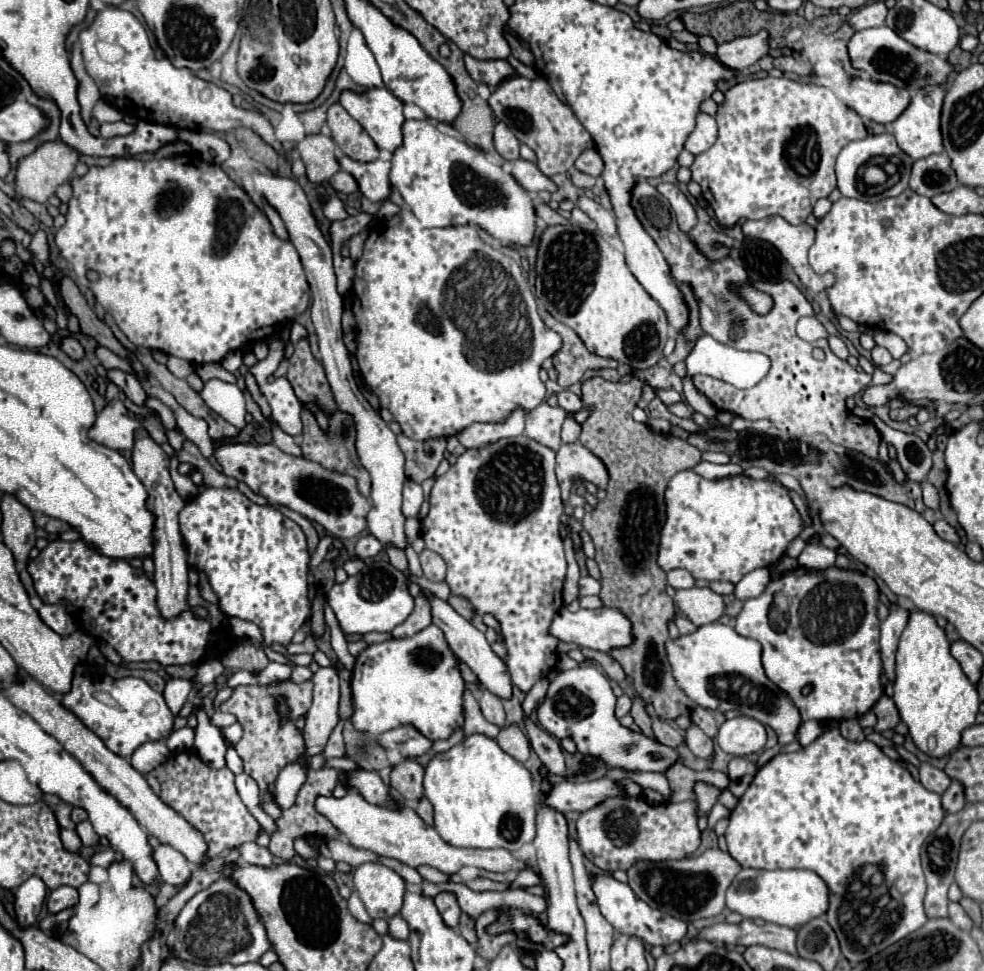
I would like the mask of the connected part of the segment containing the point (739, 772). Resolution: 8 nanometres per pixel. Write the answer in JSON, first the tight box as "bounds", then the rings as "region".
{"bounds":[729,758,757,780],"region":[[[733,758],[729,762],[729,778],[731,780],[737,780],[737,778],[741,778],[745,774],[753,776],[755,772],[757,772],[757,766],[755,766],[753,758]]]}

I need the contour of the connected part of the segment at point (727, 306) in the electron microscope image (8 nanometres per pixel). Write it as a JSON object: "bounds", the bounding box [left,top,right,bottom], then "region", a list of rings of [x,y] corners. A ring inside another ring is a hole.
{"bounds":[631,180,881,458],"region":[[[639,180],[633,188],[633,200],[631,200],[635,214],[643,222],[643,228],[649,232],[649,236],[657,242],[659,250],[663,252],[671,274],[677,284],[689,284],[695,292],[695,298],[699,302],[699,322],[703,332],[711,334],[715,340],[733,346],[737,350],[757,350],[771,358],[771,374],[765,378],[759,386],[749,390],[727,390],[727,388],[711,388],[709,378],[693,378],[695,388],[705,394],[717,410],[731,410],[739,414],[745,420],[771,420],[779,430],[791,432],[793,436],[807,434],[825,434],[831,442],[841,444],[849,450],[863,452],[869,458],[879,458],[877,448],[881,442],[881,436],[877,428],[869,420],[855,418],[847,406],[845,400],[849,396],[857,396],[863,392],[871,376],[865,372],[857,372],[851,368],[845,360],[837,358],[827,340],[817,342],[805,342],[795,334],[795,324],[801,316],[811,316],[813,308],[807,297],[815,297],[815,292],[801,294],[799,286],[793,280],[782,280],[779,282],[762,281],[762,290],[770,294],[774,299],[774,306],[767,314],[757,314],[749,308],[749,304],[735,294],[735,288],[745,284],[749,280],[747,271],[743,264],[739,264],[733,258],[723,260],[709,260],[703,256],[695,242],[679,230],[675,212],[667,198],[663,198],[657,188],[653,188],[647,180]],[[806,297],[806,298],[805,298]],[[813,350],[813,358],[811,356]],[[823,350],[827,354],[827,362],[823,360]]]}

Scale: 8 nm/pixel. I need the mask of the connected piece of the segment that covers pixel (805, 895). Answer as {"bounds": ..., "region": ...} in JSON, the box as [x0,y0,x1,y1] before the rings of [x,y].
{"bounds":[727,868,829,928],"region":[[[743,868],[731,888],[727,888],[727,908],[731,912],[739,912],[745,918],[763,918],[765,922],[773,922],[779,926],[797,928],[827,912],[829,906],[829,888],[825,882],[811,870],[755,870]]]}

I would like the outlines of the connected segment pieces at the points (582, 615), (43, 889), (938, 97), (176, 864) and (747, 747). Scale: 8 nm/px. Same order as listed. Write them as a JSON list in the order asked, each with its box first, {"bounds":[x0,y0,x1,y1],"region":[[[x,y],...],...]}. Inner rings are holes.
[{"bounds":[549,608,633,652],"region":[[[561,608],[549,628],[551,636],[555,636],[561,642],[575,642],[581,648],[593,648],[601,652],[609,652],[611,648],[629,646],[633,642],[631,634],[631,622],[615,608],[599,608],[599,610],[577,610],[569,612],[567,608]]]},{"bounds":[15,876,47,928],"region":[[[31,876],[27,882],[19,886],[15,896],[15,914],[21,928],[33,926],[41,912],[41,906],[47,896],[47,886],[39,876]]]},{"bounds":[893,84,945,164],"region":[[[941,84],[931,86],[931,88],[921,88],[909,102],[909,106],[893,120],[893,136],[897,138],[899,148],[909,154],[913,164],[914,160],[931,156],[931,154],[941,154],[943,144],[941,144],[941,130],[939,130],[939,116],[941,116],[941,104],[945,98],[945,88]]]},{"bounds":[155,844,191,886],"region":[[[161,844],[155,848],[155,862],[159,866],[161,880],[167,884],[183,886],[191,878],[191,866],[187,858],[167,844]]]},{"bounds":[717,716,767,756],"region":[[[737,716],[733,720],[725,720],[719,726],[717,744],[723,752],[733,756],[749,756],[763,750],[767,742],[765,726],[753,718]]]}]

